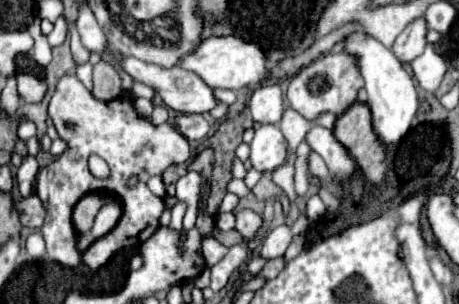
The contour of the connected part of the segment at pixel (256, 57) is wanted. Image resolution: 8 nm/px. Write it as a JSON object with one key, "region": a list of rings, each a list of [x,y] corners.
{"region":[[[220,36],[220,38],[208,38],[194,46],[188,54],[184,54],[178,62],[180,68],[190,70],[198,74],[210,88],[254,88],[268,76],[266,68],[266,56],[258,44],[246,44],[238,36]]]}

